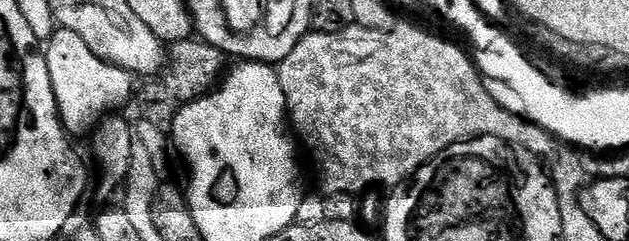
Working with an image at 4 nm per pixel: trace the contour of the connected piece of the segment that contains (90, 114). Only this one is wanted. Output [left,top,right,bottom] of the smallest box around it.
[45,29,129,135]

